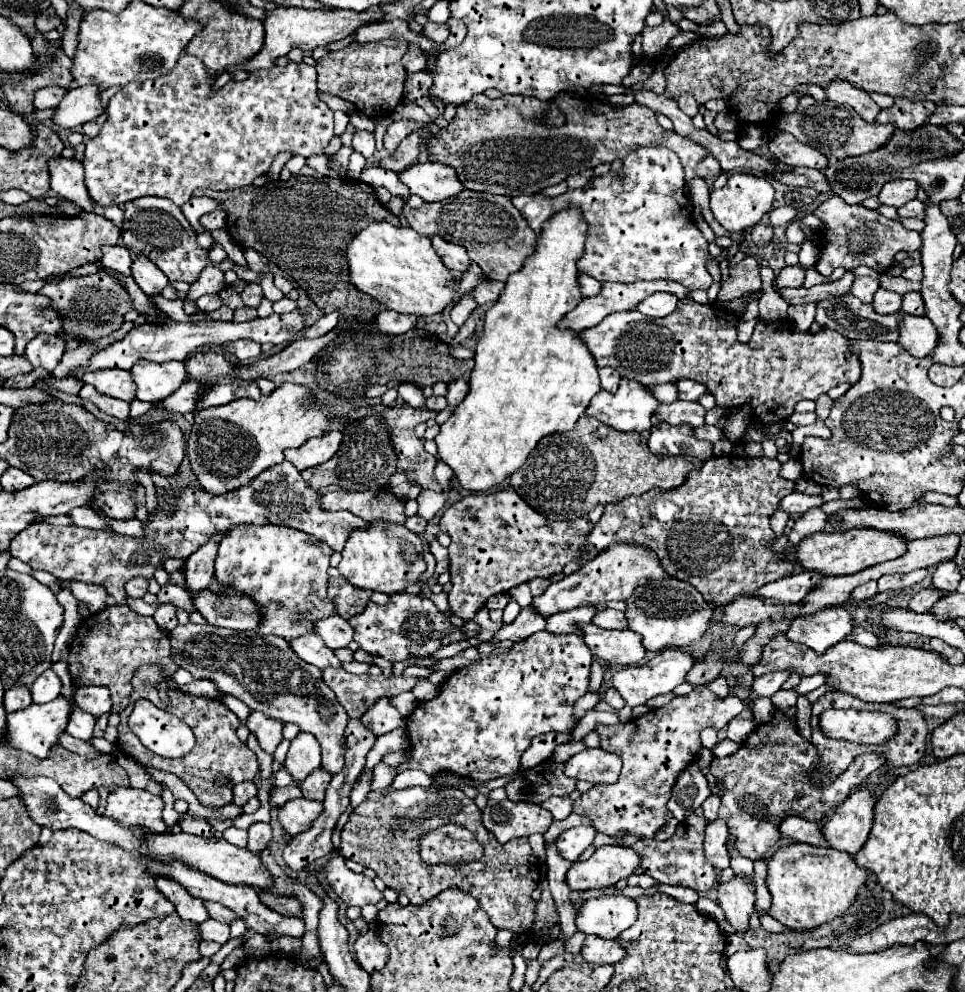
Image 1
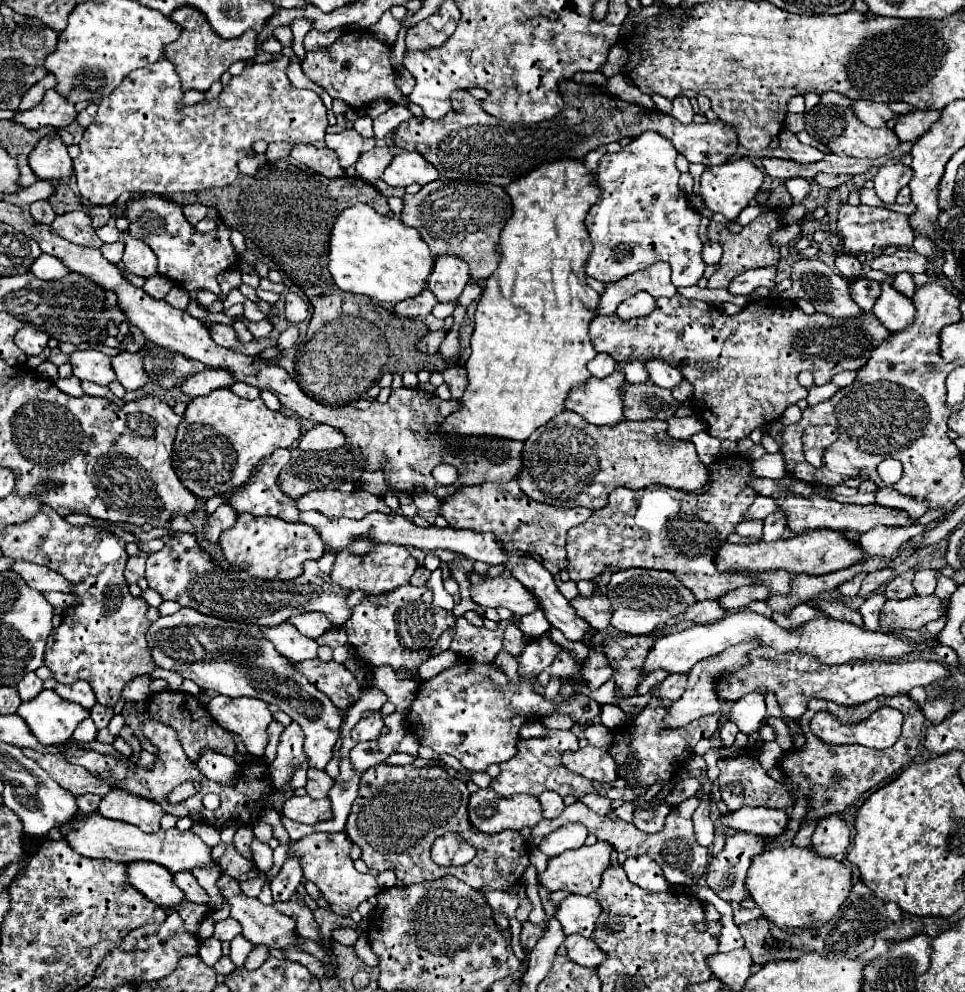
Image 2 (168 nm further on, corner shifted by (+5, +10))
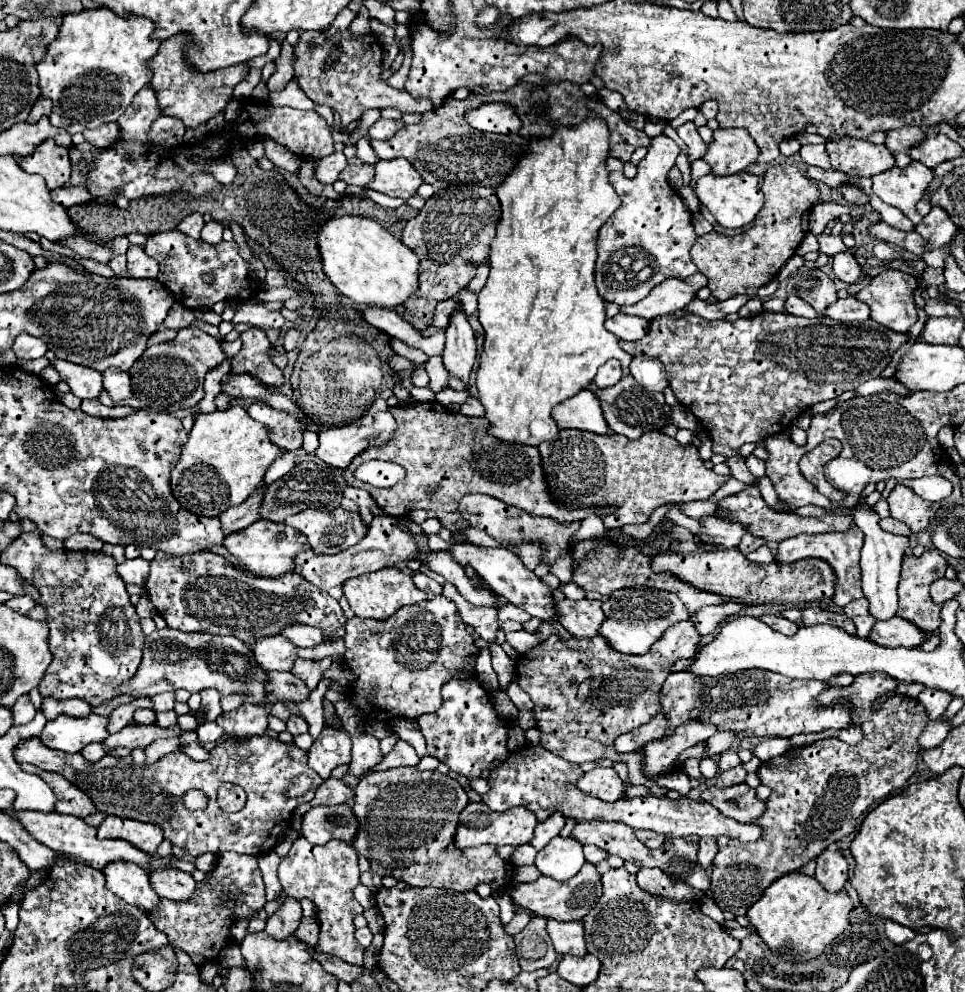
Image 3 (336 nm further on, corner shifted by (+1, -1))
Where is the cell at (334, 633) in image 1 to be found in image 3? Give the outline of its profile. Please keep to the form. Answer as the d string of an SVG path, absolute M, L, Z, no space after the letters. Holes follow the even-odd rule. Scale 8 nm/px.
M299 624L287 626L287 630L283 630L283 636L289 638L299 648L313 648L315 644L323 642L321 630L313 626L299 626Z

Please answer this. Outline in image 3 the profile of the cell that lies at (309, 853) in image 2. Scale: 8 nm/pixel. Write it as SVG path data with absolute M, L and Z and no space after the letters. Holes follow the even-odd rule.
M303 836L293 842L289 854L279 864L279 882L287 896L301 896L313 900L317 908L317 920L321 924L319 944L317 948L325 954L339 956L349 964L361 966L363 962L363 946L355 942L353 918L363 914L363 906L355 900L353 890L359 884L359 868L357 868L357 852L353 846L341 840L331 840L325 846L317 846L307 842Z

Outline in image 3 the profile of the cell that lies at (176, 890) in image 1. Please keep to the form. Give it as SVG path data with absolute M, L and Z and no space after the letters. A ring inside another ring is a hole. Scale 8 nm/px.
M115 862L111 866L105 866L103 874L107 878L107 888L127 904L133 904L143 912L159 906L161 898L149 882L149 872L143 868L129 862Z

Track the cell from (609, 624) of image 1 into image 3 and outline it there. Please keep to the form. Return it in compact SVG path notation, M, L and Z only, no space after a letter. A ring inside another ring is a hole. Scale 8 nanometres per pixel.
M561 600L559 606L559 622L575 636L575 638L591 638L599 634L599 626L605 620L601 610L601 600Z

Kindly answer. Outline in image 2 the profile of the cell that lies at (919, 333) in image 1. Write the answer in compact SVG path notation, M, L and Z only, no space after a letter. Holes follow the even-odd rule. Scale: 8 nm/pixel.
M893 275L881 281L881 295L875 301L873 313L879 317L879 321L891 331L903 331L915 317L915 307L909 297L901 295L893 289Z

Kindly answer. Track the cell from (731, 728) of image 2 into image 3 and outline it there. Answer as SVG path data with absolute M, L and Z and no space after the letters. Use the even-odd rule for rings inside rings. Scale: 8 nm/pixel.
M725 750L721 756L719 756L719 770L729 770L733 766L737 766L741 760L737 756L737 750Z

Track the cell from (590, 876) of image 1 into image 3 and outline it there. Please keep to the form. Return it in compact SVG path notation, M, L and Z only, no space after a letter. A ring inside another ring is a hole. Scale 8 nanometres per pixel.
M585 862L585 866L567 882L559 882L555 878L539 876L531 884L515 884L511 888L511 898L515 904L529 908L543 918L555 918L561 922L581 920L591 910L591 906L601 898L601 874L597 872L595 864Z

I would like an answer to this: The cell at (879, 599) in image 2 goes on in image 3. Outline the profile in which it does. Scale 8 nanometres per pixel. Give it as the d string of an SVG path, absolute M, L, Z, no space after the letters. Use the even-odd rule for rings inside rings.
M867 614L867 616L859 616L859 618L855 618L853 622L855 622L855 626L857 626L857 636L867 636L877 620L875 620L871 614Z

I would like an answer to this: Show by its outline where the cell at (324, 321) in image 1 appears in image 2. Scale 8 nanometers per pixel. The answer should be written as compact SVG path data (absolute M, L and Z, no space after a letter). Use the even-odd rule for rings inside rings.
M291 325L285 333L279 335L279 341L277 341L277 347L283 347L285 351L295 347L299 343L299 329L295 325Z

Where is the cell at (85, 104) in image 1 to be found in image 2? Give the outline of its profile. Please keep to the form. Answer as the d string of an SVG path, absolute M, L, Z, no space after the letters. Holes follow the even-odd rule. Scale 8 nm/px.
M49 89L37 107L29 111L17 111L13 123L19 123L33 131L39 127L65 129L75 121L75 117L77 117L75 105L69 103L65 97L61 97L55 89Z

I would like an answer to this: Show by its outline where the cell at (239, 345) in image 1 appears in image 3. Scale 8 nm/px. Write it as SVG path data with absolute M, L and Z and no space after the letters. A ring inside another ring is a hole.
M181 328L175 342L149 346L129 370L133 394L149 410L163 410L175 414L183 408L195 406L203 398L203 378L207 370L225 360L223 340L205 334L199 328Z

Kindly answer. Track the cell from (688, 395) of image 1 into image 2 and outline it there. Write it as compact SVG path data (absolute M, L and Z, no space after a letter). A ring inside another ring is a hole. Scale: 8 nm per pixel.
M649 359L645 361L645 367L647 367L647 375L649 379L657 385L657 387L675 387L679 381L683 381L683 375L677 367L661 361L661 359Z

